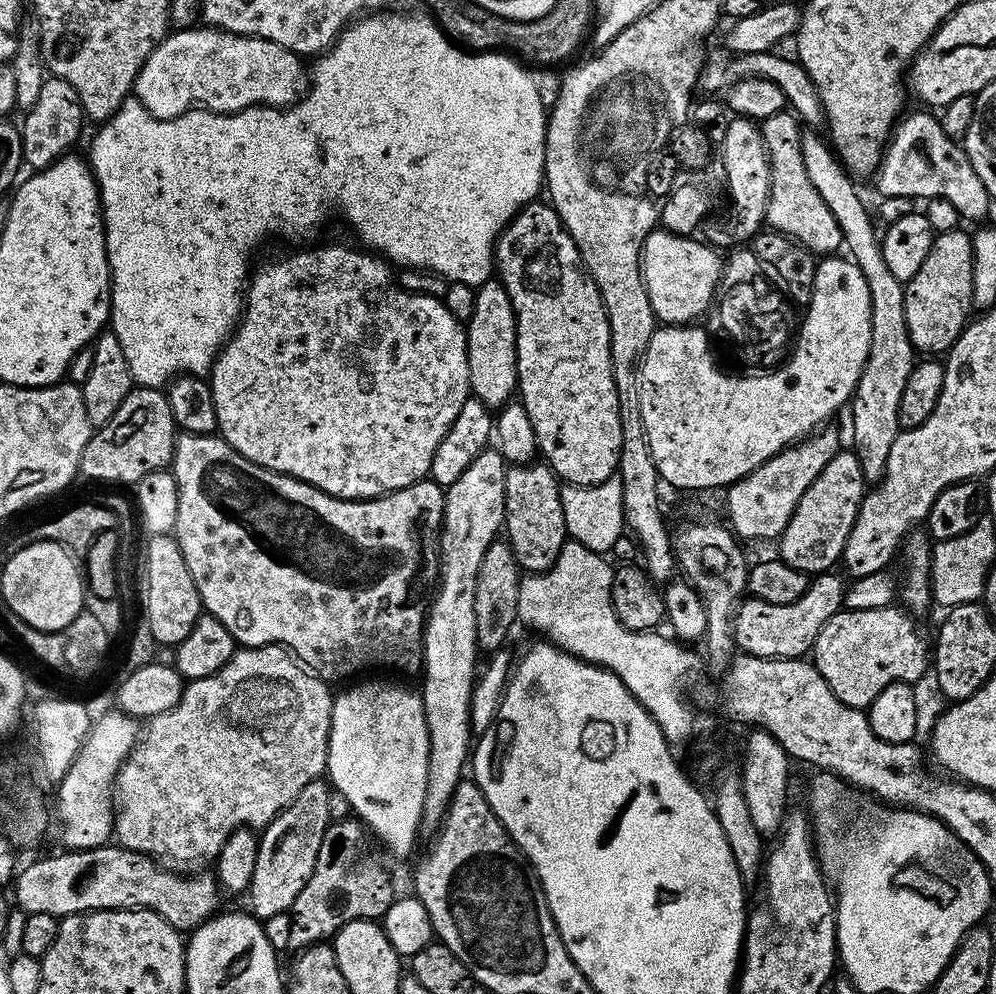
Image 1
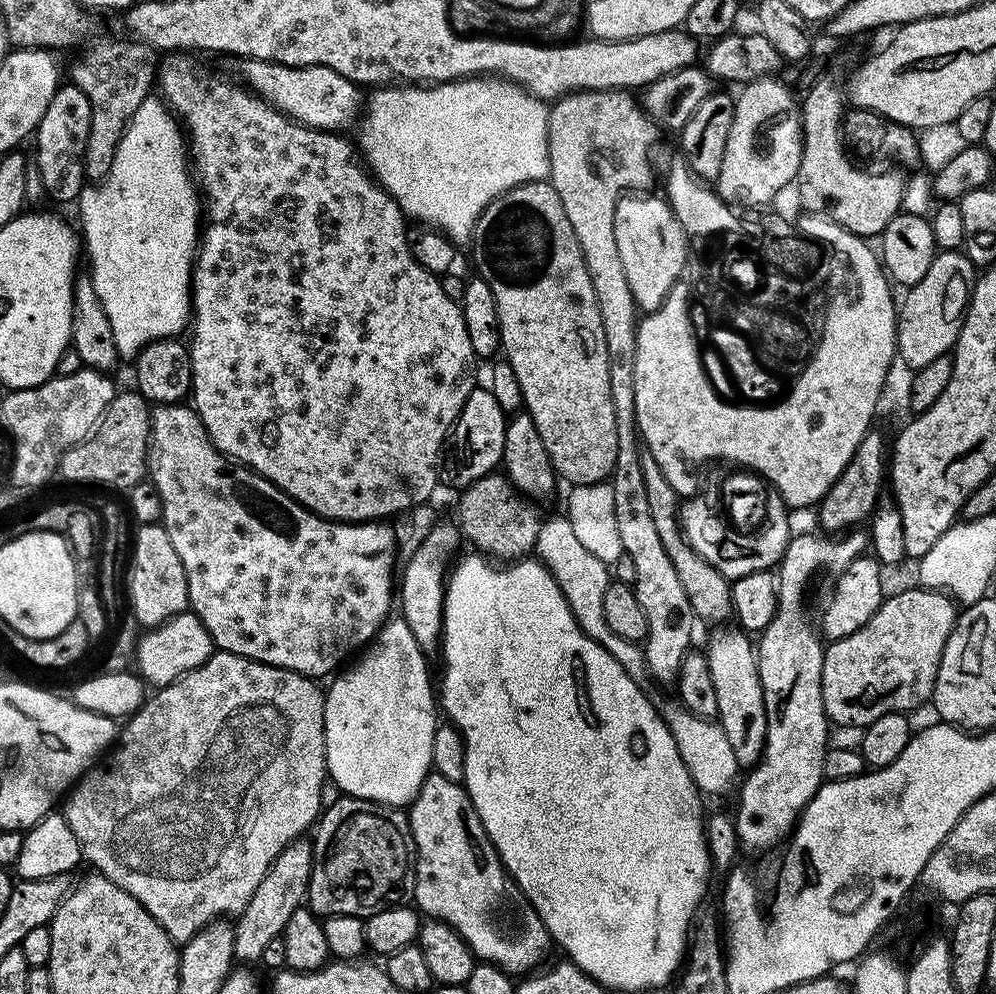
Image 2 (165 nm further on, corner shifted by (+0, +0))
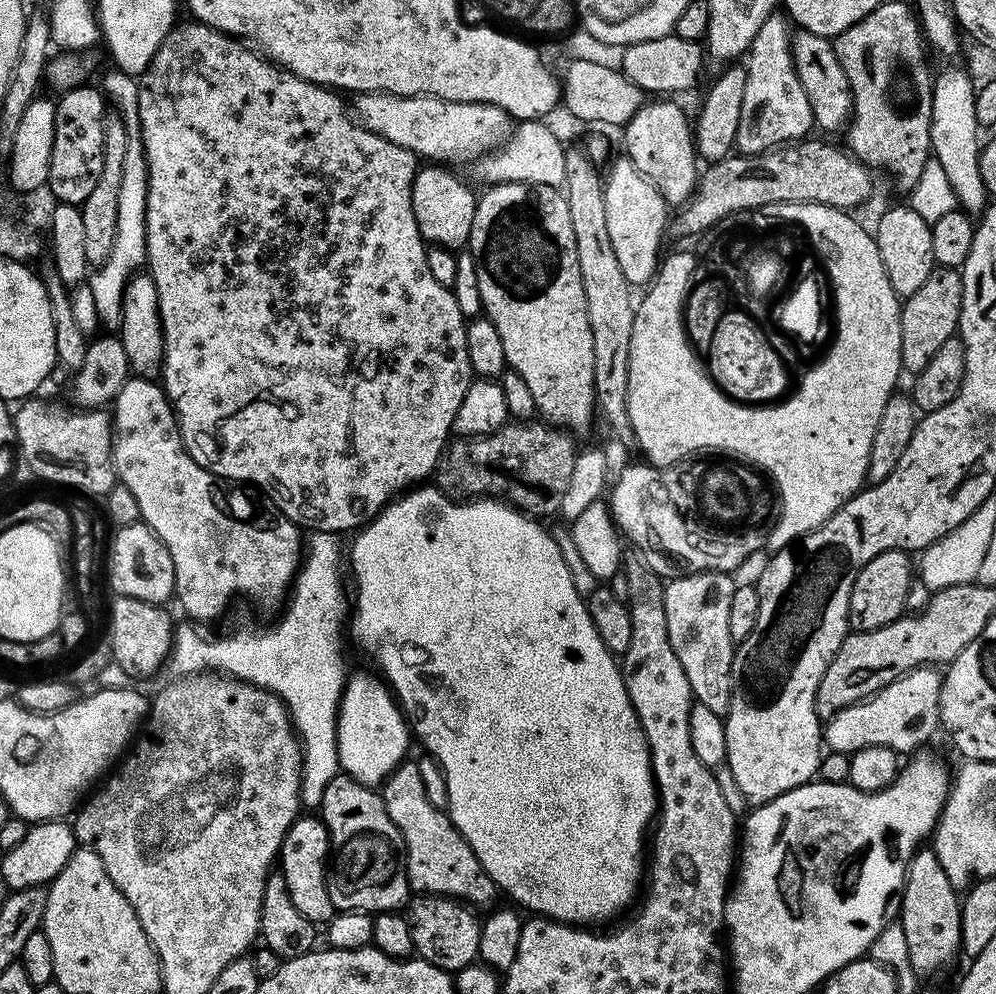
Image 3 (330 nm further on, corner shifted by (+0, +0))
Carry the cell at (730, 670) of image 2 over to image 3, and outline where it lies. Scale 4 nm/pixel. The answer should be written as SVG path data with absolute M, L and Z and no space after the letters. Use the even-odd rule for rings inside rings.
M692 572L689 576L677 576L664 584L666 606L666 630L670 634L670 646L686 670L690 690L695 703L706 706L706 710L727 713L732 693L732 654L734 645L730 638L730 601L734 599L737 581L726 572Z

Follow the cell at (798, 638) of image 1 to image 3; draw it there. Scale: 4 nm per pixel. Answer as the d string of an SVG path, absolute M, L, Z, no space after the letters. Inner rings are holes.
M891 548L888 552L878 554L862 566L854 586L850 590L848 607L848 627L852 632L869 632L875 628L894 622L905 615L907 590L914 577L914 560L909 553Z

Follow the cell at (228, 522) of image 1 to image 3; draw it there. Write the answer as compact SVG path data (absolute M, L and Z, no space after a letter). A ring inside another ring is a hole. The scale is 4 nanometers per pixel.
M130 378L122 386L122 390L116 395L114 401L114 439L112 442L112 460L116 464L116 479L119 483L126 486L126 490L131 490L134 498L138 498L138 510L143 523L162 538L166 550L170 550L170 558L174 558L174 578L176 579L175 599L180 600L184 607L184 612L189 621L200 622L196 620L216 620L224 612L224 607L231 602L235 596L245 596L248 600L253 600L260 608L279 609L285 603L290 589L296 579L296 573L300 571L302 563L302 529L299 524L294 523L274 502L269 500L263 492L259 490L249 490L243 483L233 482L224 479L223 476L216 476L210 470L198 466L194 458L184 448L184 443L180 437L180 426L176 422L176 411L172 409L172 402L165 394L163 387L156 380L141 380L139 378Z

